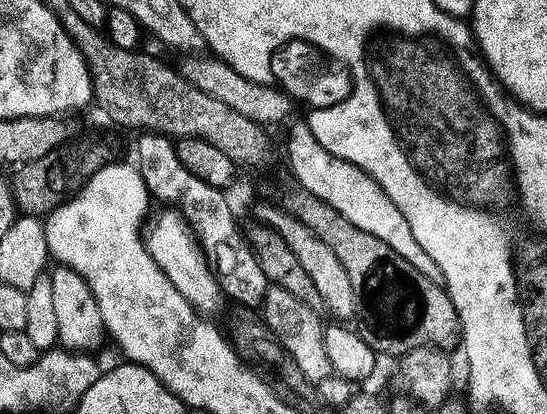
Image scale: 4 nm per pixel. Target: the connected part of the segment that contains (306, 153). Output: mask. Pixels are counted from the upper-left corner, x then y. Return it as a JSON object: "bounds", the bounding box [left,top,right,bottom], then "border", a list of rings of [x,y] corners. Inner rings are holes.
{"bounds":[289,122,432,273],"border":[[[301,122],[293,128],[293,137],[289,140],[289,164],[293,167],[292,179],[300,187],[310,191],[327,206],[333,207],[359,230],[388,241],[403,262],[408,262],[425,273],[432,271],[432,259],[419,243],[414,231],[411,230],[411,224],[403,217],[395,202],[391,202],[385,191],[363,170],[329,152],[317,139],[316,133],[308,123]]]}

